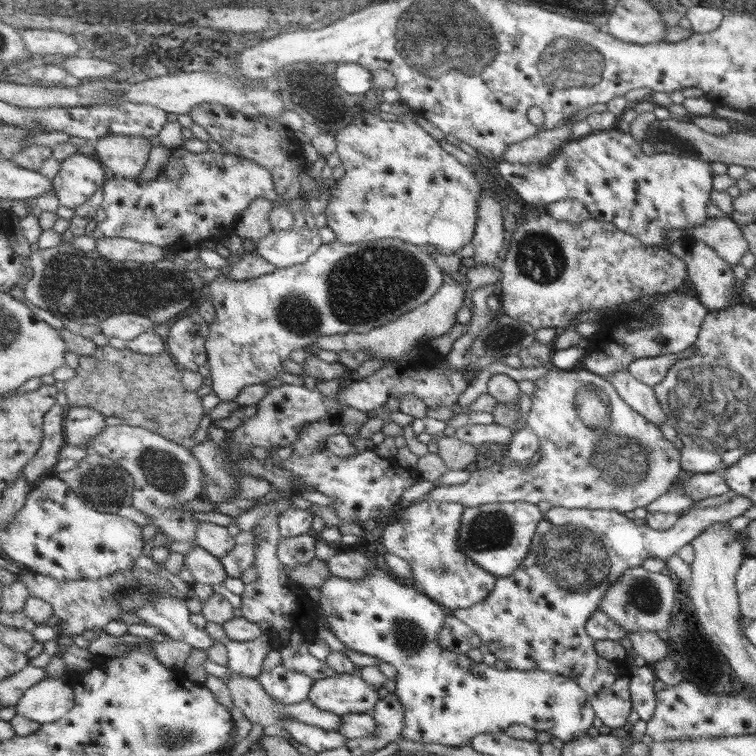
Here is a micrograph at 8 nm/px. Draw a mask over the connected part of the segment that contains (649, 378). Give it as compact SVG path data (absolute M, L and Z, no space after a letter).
M691 347L679 354L666 354L654 358L638 358L628 365L627 370L636 380L640 380L642 384L653 387L662 382L668 369L672 368L676 362L692 357L694 352L695 349Z

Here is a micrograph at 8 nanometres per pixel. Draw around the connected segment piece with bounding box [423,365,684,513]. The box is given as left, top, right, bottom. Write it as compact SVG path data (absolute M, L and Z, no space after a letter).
M553 365L544 377L536 381L533 406L525 418L528 426L541 438L542 456L538 462L516 464L506 458L494 466L472 469L471 479L462 485L440 485L430 491L423 500L426 502L454 502L466 507L479 507L486 503L531 502L540 504L547 501L552 506L564 508L587 508L630 512L635 508L646 508L659 496L672 488L676 478L684 471L680 465L680 451L664 438L659 426L646 420L616 392L615 385L607 378L584 370L560 370Z

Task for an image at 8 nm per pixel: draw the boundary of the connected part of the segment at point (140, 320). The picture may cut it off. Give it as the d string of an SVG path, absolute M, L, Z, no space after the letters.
M132 313L112 316L101 324L104 335L128 342L139 339L144 332L156 330L156 325L152 318Z

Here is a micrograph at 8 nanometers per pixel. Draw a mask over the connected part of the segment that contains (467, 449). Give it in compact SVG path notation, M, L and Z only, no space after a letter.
M454 436L441 437L439 455L444 458L449 470L465 470L473 468L473 462L478 458L479 446L464 442Z

